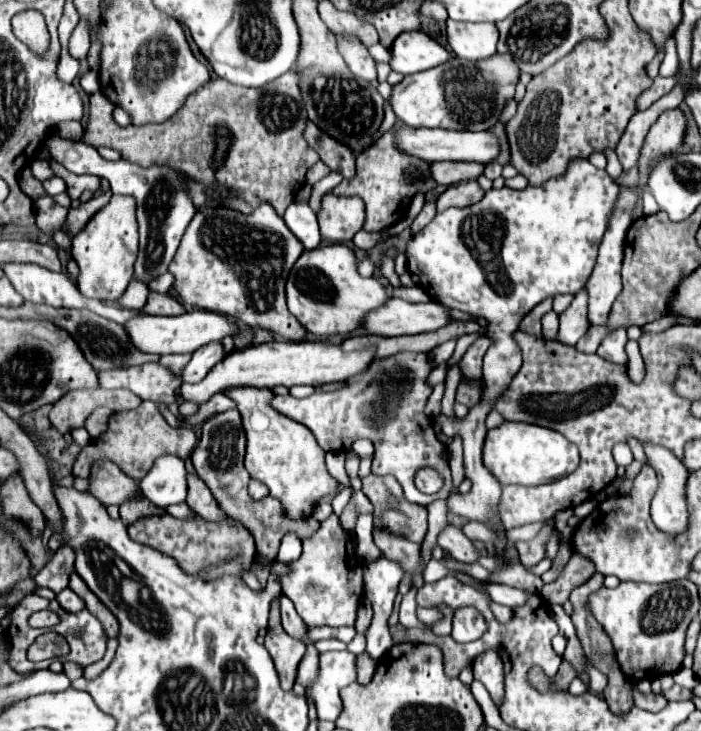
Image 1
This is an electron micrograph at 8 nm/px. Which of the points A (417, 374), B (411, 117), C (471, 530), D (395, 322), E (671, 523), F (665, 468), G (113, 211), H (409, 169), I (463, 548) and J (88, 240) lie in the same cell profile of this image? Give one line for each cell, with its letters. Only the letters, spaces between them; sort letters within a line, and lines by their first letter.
A
B
C
D
E F
G J
H
I

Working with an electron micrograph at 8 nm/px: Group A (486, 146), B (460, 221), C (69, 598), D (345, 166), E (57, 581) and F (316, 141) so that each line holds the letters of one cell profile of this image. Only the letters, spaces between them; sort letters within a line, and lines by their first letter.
A
B
C
D F
E

